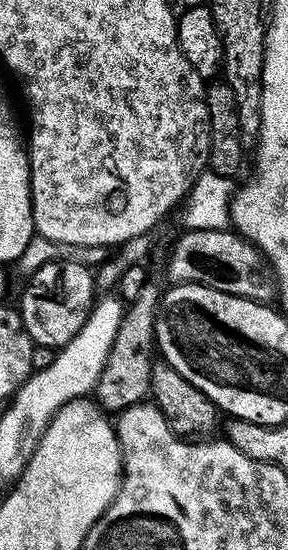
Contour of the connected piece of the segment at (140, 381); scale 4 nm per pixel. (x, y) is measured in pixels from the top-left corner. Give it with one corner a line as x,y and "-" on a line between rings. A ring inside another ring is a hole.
148,282
142,286
138,298
134,298
132,303
124,309
124,317
118,326
118,334
114,334
114,346
110,346
106,366
102,366
102,374
94,389
94,399
105,413
113,414
112,412
120,412
131,404
138,403
139,405
149,395
154,363
151,352
155,353
158,348
158,317
161,299
162,288
154,282

